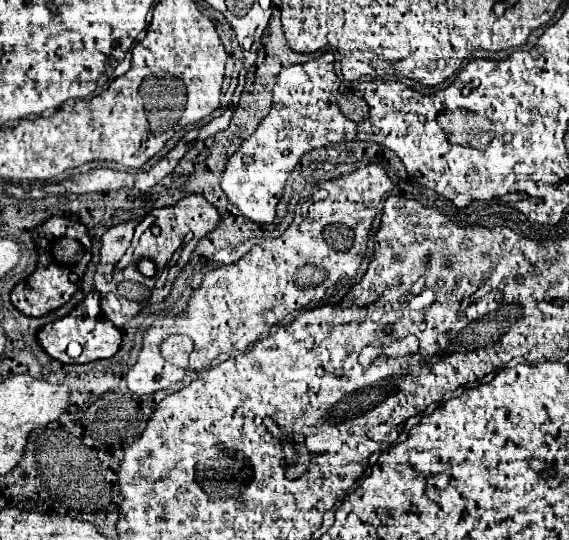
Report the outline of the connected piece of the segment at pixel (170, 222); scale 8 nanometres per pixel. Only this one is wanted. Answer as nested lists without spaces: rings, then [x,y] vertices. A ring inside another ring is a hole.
[[[186,195],[184,199],[180,199],[178,203],[174,205],[168,205],[168,207],[160,207],[160,209],[154,209],[150,211],[150,215],[154,217],[156,225],[158,225],[158,235],[152,233],[152,229],[146,229],[142,233],[142,239],[132,243],[132,255],[136,255],[136,259],[152,259],[156,265],[158,265],[158,273],[154,277],[144,277],[140,279],[140,283],[144,283],[144,287],[148,287],[148,291],[152,291],[152,295],[156,295],[156,301],[162,301],[164,295],[168,293],[168,285],[164,285],[160,291],[156,289],[156,281],[160,279],[160,273],[168,267],[170,263],[170,257],[182,247],[184,243],[184,237],[186,233],[194,233],[196,241],[202,239],[208,231],[212,231],[220,219],[220,213],[202,197],[202,195]]]

